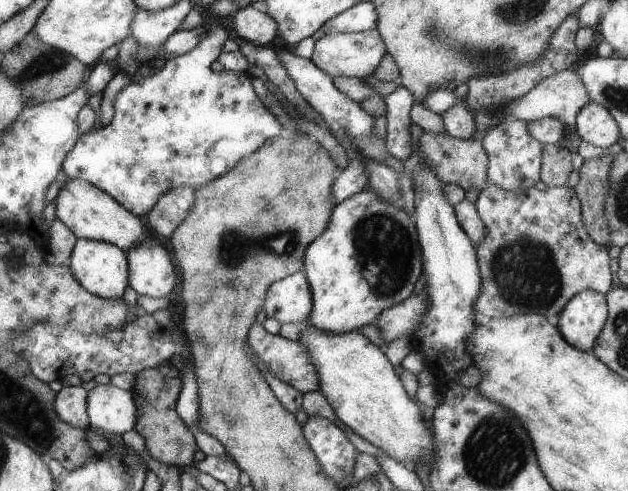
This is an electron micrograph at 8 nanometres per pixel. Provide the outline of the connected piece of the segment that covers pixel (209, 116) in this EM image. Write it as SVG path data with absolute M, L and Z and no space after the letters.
M205 17L203 22L204 34L199 38L197 45L194 45L184 54L165 61L162 69L153 76L141 77L137 75L137 73L133 74L132 80L127 82L114 97L112 103L114 115L111 121L106 126L101 126L97 131L83 134L74 147L70 149L63 160L63 175L67 178L75 178L89 182L91 185L110 194L120 206L123 206L123 209L134 214L136 218L143 220L146 213L154 207L156 201L165 195L169 188L175 186L193 186L196 189L197 186L208 184L216 177L225 175L225 173L237 164L239 159L253 153L261 144L267 141L267 139L270 140L272 137L284 134L281 124L279 124L275 116L262 105L257 95L255 95L255 91L253 91L253 87L251 86L252 77L247 72L235 73L225 69L213 72L209 68L211 63L220 54L225 40L231 36L227 29L227 23L228 21L213 21L209 19L209 17Z

